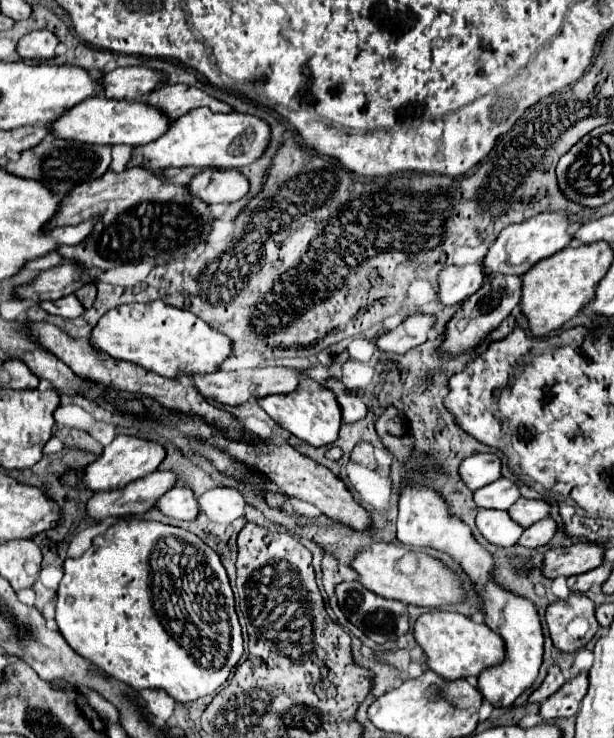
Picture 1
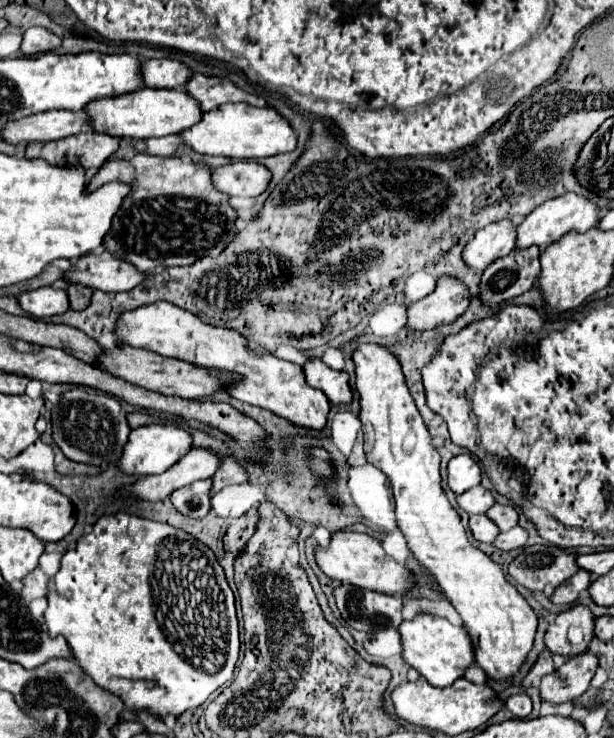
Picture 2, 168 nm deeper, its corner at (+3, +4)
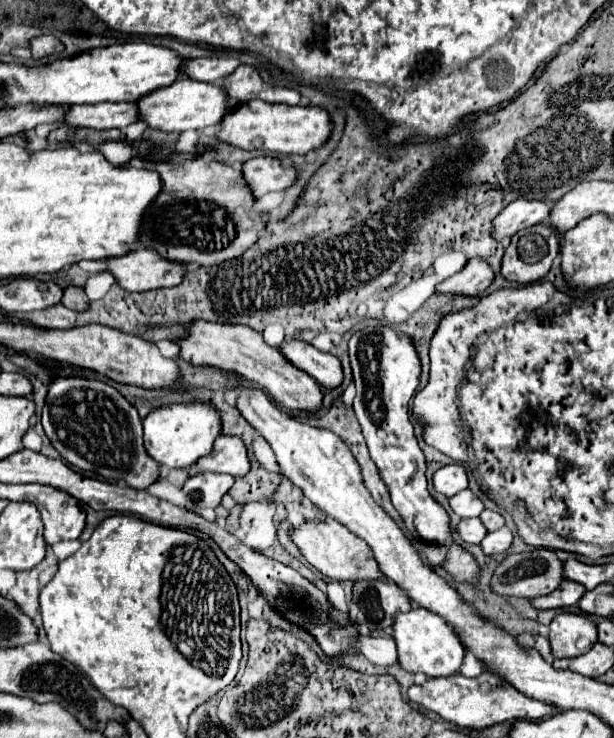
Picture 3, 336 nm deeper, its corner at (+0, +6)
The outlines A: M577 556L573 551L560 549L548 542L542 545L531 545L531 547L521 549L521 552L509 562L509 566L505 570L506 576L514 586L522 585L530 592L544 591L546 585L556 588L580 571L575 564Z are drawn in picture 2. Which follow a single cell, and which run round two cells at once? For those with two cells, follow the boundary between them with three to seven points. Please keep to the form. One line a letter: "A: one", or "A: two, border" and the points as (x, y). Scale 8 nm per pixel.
A: one

